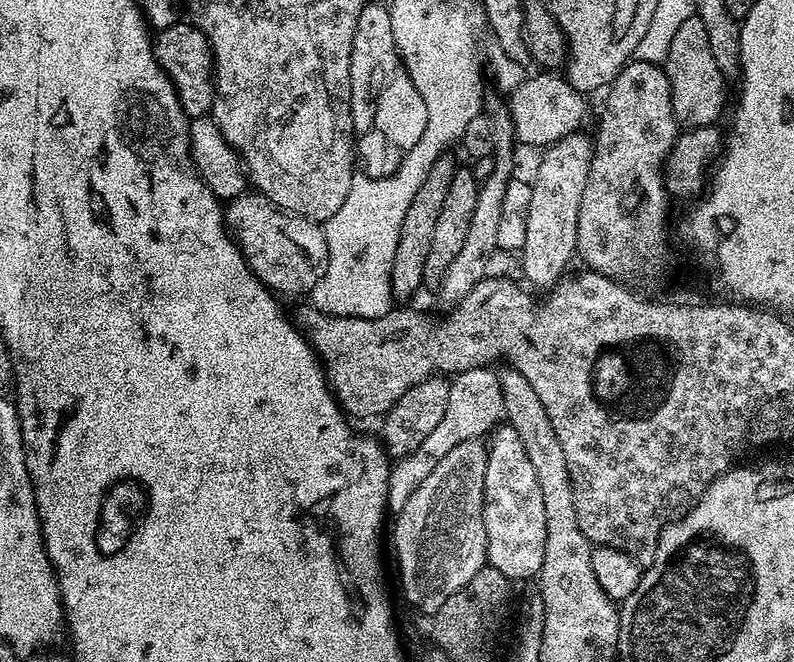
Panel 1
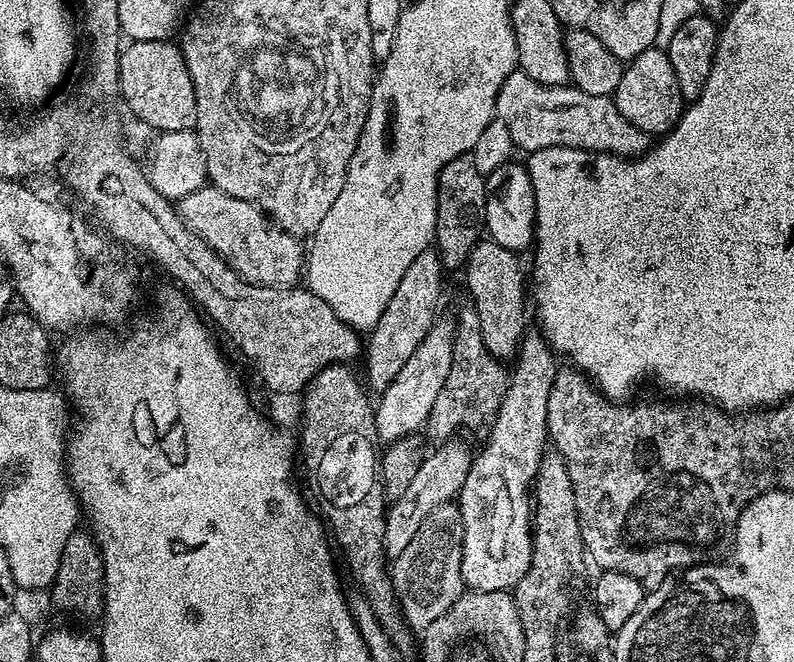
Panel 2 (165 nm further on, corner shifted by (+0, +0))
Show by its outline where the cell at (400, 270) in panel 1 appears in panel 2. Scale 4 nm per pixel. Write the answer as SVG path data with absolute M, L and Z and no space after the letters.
M432 250L420 252L410 266L406 266L402 280L394 290L394 298L390 298L390 302L386 302L386 310L382 310L382 318L378 318L376 325L367 333L366 351L362 356L363 379L373 393L381 394L388 389L390 382L398 376L398 370L402 370L402 366L410 360L410 354L414 354L433 321L438 318L436 307L440 304L440 272L439 255Z

